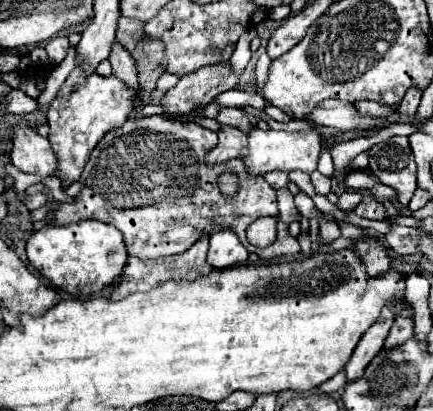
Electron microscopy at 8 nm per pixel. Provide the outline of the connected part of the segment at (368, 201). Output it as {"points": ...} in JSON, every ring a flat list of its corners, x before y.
{"points":[[369,193,363,195,363,203,359,203,355,213,367,219,385,219,385,207,379,201,375,201,375,197]]}

